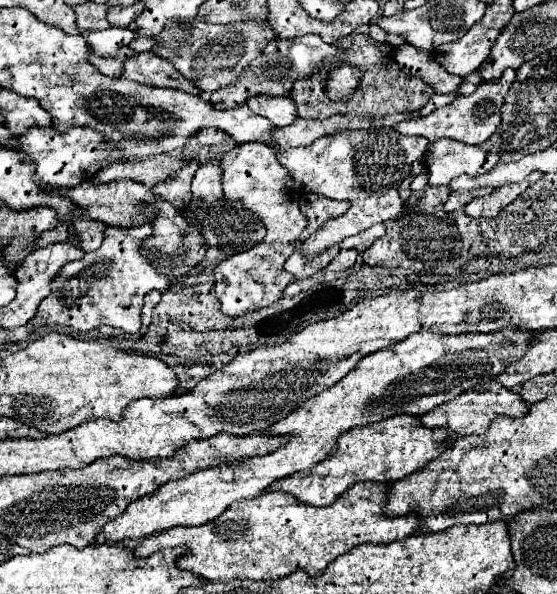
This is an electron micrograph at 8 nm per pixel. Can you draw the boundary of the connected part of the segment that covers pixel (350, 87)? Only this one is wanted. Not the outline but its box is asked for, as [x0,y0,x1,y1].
[326,65,360,99]

